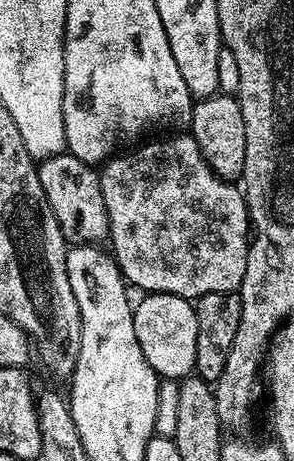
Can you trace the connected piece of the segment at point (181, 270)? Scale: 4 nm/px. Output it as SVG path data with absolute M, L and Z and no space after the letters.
M186 131L179 133L182 133L179 137L166 137L163 141L154 141L151 145L144 146L142 149L143 154L136 154L130 162L118 162L118 159L114 159L105 166L105 169L107 168L106 174L103 172L100 180L102 182L102 194L104 195L106 209L110 215L109 240L111 242L114 241L113 256L122 260L121 265L133 268L134 281L142 282L142 291L155 291L157 287L163 286L167 293L176 293L178 297L187 299L197 299L209 293L233 293L242 284L248 260L248 241L246 245L247 222L244 220L244 209L240 204L239 190L233 184L217 177L206 166L206 160L202 157L200 147L193 135Z

